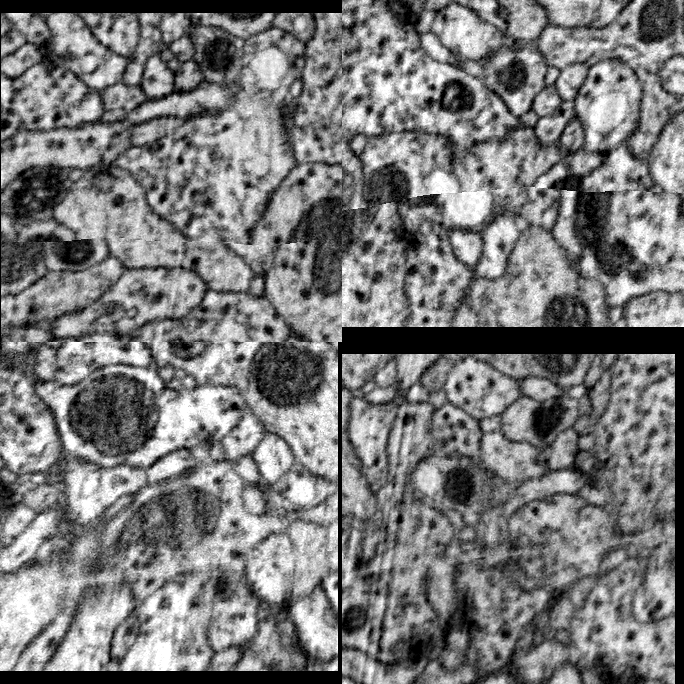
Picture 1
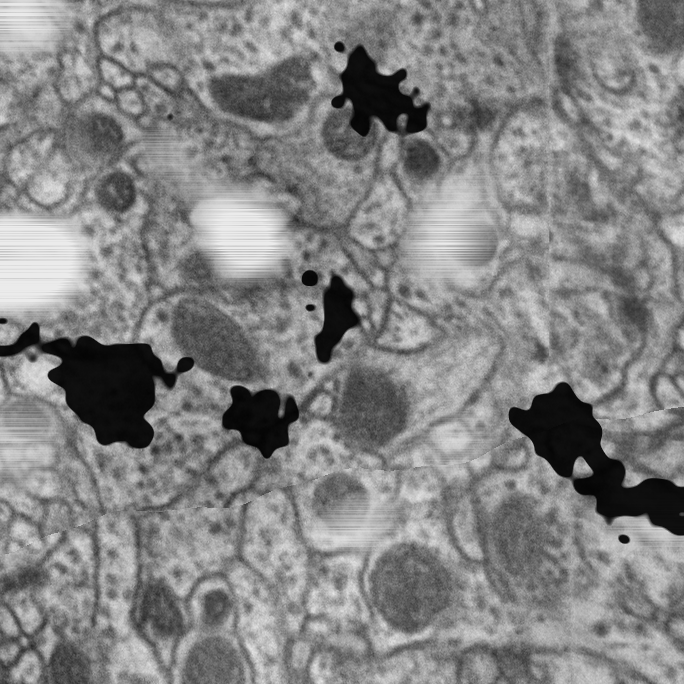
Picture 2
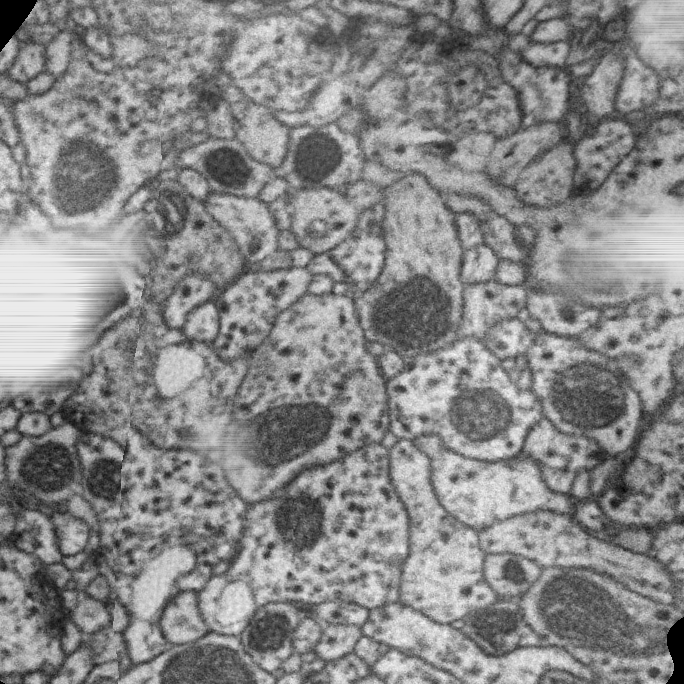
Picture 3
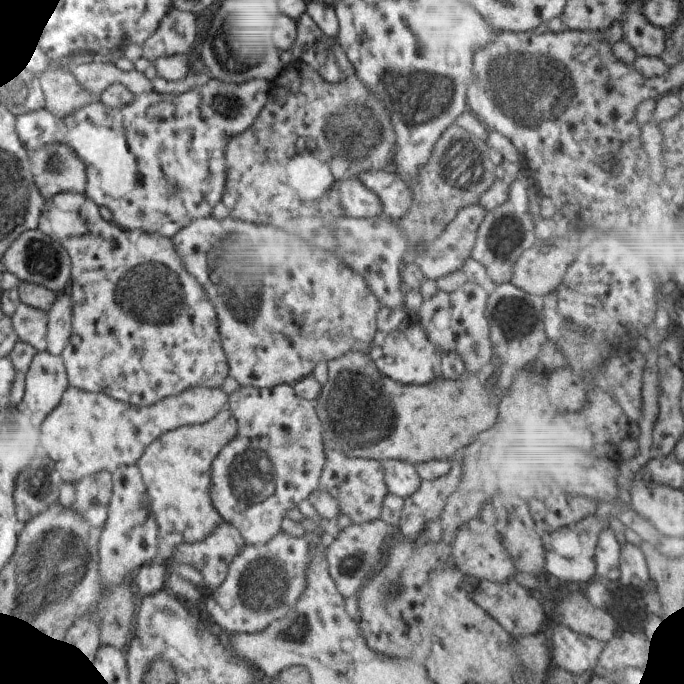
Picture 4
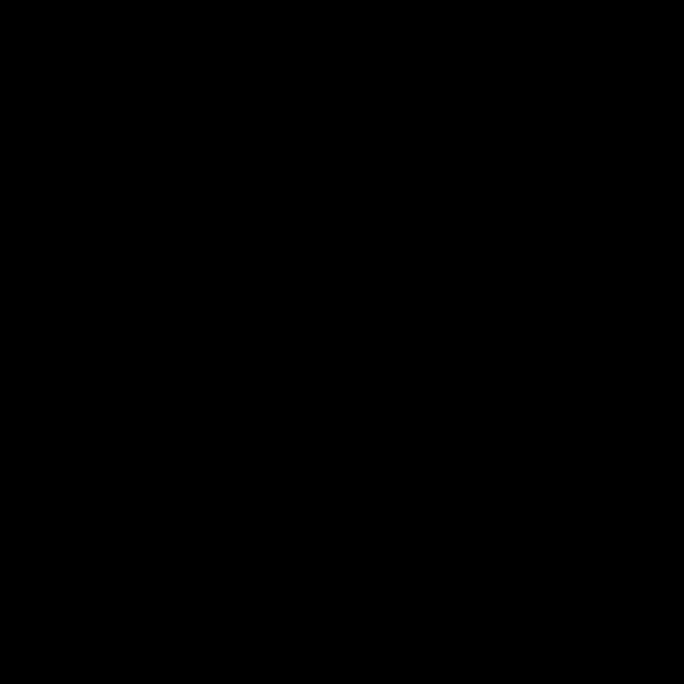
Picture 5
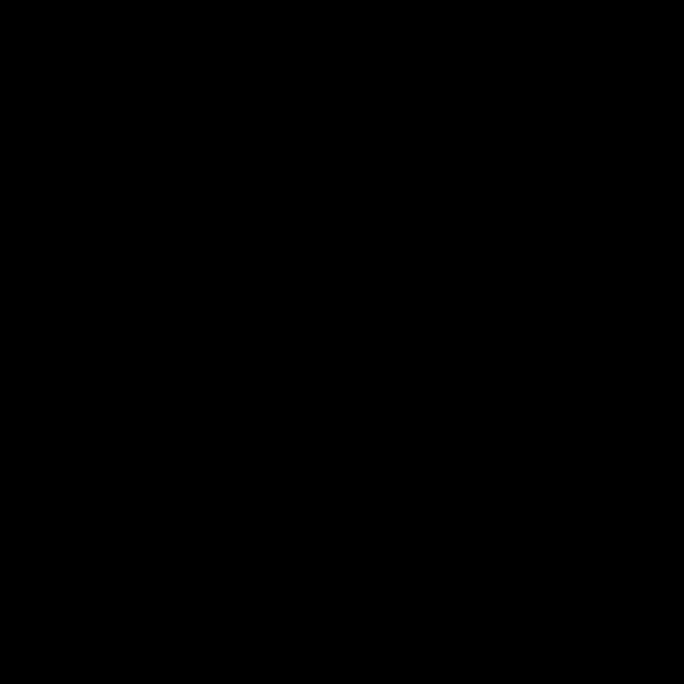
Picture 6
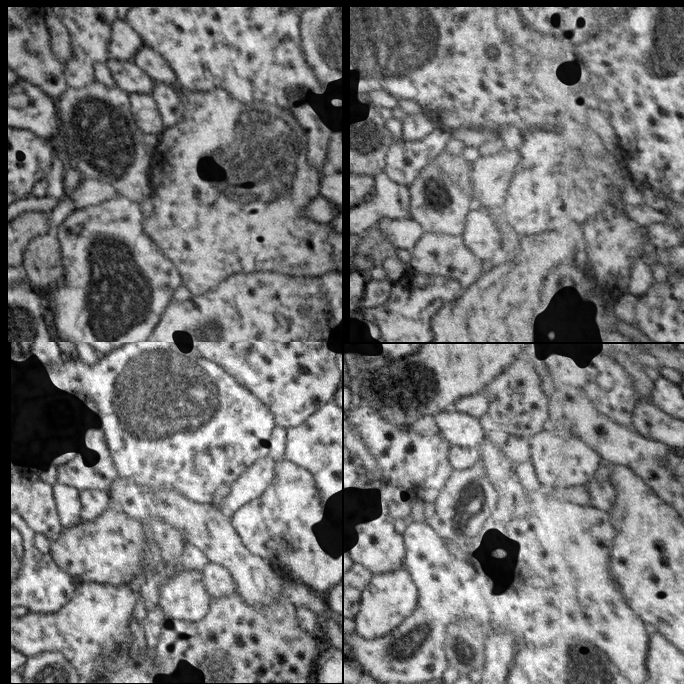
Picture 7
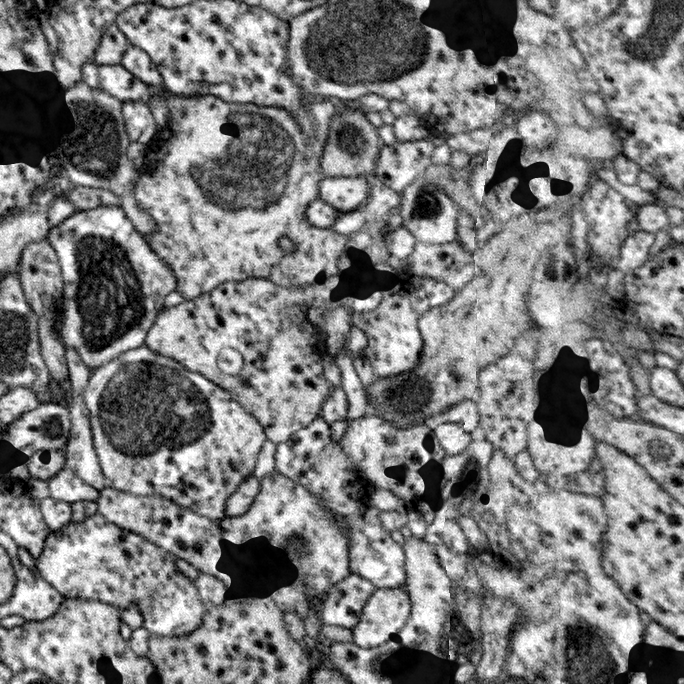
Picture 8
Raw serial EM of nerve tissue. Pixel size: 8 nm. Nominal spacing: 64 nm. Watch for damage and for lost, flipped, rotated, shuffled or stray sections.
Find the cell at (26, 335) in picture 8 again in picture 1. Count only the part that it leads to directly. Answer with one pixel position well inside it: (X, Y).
(296, 18)

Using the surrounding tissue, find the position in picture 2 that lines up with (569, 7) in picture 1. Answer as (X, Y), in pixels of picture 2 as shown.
(41, 68)

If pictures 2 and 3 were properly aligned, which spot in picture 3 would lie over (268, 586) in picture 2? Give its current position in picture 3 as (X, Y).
(522, 518)

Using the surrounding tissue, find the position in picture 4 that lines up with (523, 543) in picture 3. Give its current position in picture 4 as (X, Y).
(121, 514)

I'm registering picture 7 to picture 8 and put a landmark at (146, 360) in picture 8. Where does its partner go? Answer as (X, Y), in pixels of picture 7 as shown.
(157, 345)

